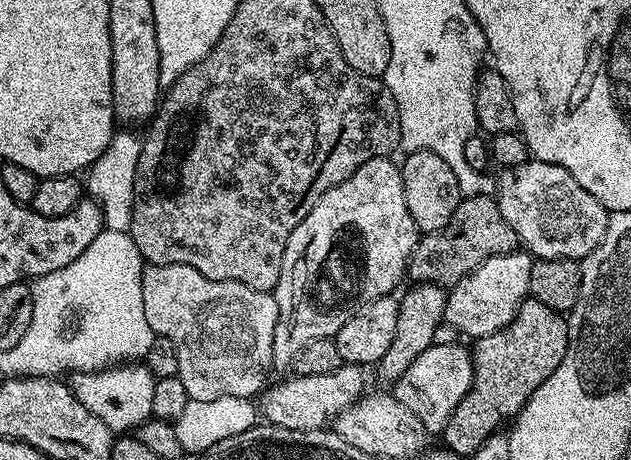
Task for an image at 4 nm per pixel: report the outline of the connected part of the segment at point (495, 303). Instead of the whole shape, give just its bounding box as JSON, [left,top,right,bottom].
[444,248,531,340]

